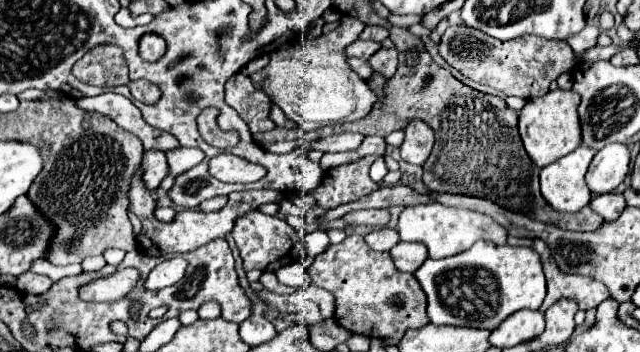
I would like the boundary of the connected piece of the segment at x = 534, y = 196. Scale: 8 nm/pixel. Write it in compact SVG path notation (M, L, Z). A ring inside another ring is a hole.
M391 23L385 27L399 51L399 69L385 87L387 97L379 99L369 117L309 131L305 133L305 141L345 131L387 137L389 131L405 129L411 119L425 121L435 131L435 147L423 165L423 181L429 191L485 197L497 205L507 205L515 213L525 213L541 223L555 225L553 215L559 211L553 211L553 207L549 207L549 203L541 197L539 167L527 155L511 155L513 149L523 149L523 141L517 131L517 111L509 109L501 97L479 93L457 81L447 69L439 67L431 59L423 41L409 29L393 27Z

